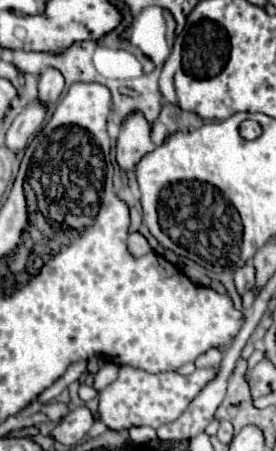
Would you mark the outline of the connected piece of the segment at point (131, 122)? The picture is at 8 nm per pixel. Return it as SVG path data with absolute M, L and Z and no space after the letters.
M131 112L121 122L121 132L117 138L117 162L123 170L131 170L139 156L145 156L155 148L151 140L151 124L141 112Z

